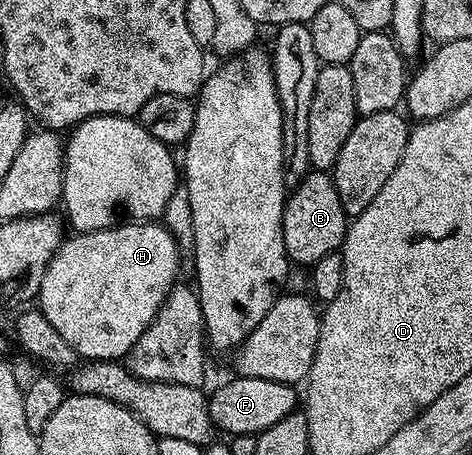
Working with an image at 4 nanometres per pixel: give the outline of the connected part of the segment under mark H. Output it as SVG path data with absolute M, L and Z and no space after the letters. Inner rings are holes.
M122 222L98 232L73 234L62 243L51 258L47 274L43 274L39 293L39 310L63 334L86 361L120 361L139 342L147 326L159 314L161 303L167 299L173 285L178 283L177 271L181 256L177 239L161 222Z

